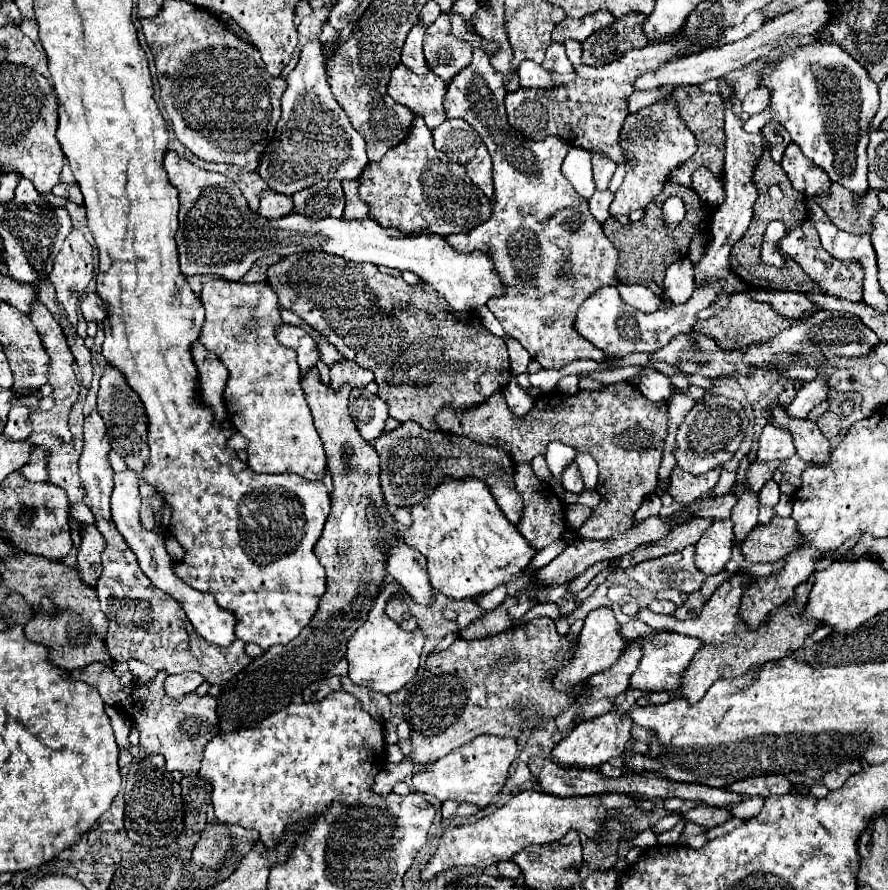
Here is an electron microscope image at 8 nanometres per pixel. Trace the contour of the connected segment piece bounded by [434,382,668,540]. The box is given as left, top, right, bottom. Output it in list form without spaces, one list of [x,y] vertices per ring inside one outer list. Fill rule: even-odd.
[[[630,382],[610,384],[594,392],[582,390],[574,396],[560,394],[556,400],[542,394],[534,402],[532,412],[524,418],[518,418],[508,410],[502,392],[494,392],[486,402],[460,412],[444,406],[438,410],[434,420],[440,430],[456,432],[476,442],[508,444],[516,464],[530,462],[534,456],[544,454],[546,444],[552,440],[588,452],[600,468],[596,492],[602,500],[580,530],[576,530],[580,540],[608,540],[634,526],[634,512],[658,486],[658,468],[668,436],[668,406],[650,402]]]

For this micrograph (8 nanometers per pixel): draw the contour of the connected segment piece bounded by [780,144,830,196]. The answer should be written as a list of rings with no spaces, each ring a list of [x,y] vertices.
[[[790,144],[784,152],[784,158],[780,162],[784,172],[788,174],[792,186],[802,192],[804,196],[816,196],[828,192],[828,174],[820,170],[816,164],[812,164],[796,144]]]

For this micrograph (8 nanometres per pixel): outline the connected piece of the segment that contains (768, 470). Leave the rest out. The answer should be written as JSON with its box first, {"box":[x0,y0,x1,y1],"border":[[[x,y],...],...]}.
{"box":[742,462,782,492],"border":[[[776,462],[776,464],[752,464],[748,468],[748,476],[746,476],[746,482],[742,484],[742,488],[746,490],[752,490],[752,492],[760,492],[762,486],[772,478],[772,472],[780,466],[782,462]]]}

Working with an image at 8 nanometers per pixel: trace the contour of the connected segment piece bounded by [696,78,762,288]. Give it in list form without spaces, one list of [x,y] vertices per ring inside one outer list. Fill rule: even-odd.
[[[718,80],[718,88],[720,88],[720,96],[724,100],[724,110],[726,110],[726,162],[724,162],[724,172],[726,172],[726,200],[724,204],[716,210],[714,218],[712,218],[712,242],[708,246],[708,252],[704,254],[704,260],[700,260],[700,264],[696,264],[696,288],[700,288],[704,282],[714,282],[720,280],[724,276],[730,274],[730,250],[734,246],[736,240],[742,238],[742,234],[746,232],[750,218],[752,218],[752,204],[756,202],[756,186],[752,184],[752,174],[754,174],[754,166],[756,160],[760,158],[762,150],[762,134],[748,134],[744,130],[744,120],[738,118],[732,110],[734,106],[734,80]]]

